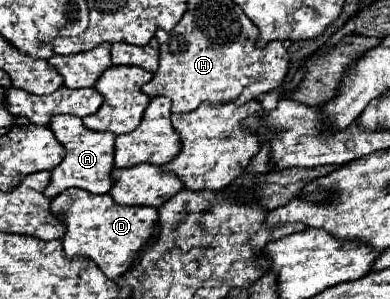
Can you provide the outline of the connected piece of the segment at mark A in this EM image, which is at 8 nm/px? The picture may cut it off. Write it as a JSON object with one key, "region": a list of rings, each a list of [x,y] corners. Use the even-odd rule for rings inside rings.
{"region":[[[61,114],[51,118],[49,128],[53,130],[55,138],[65,148],[65,158],[51,170],[51,182],[45,188],[45,196],[51,200],[67,188],[83,188],[93,194],[107,194],[111,188],[111,170],[113,170],[113,152],[115,152],[115,134],[111,132],[91,132],[83,126],[79,116]]]}

